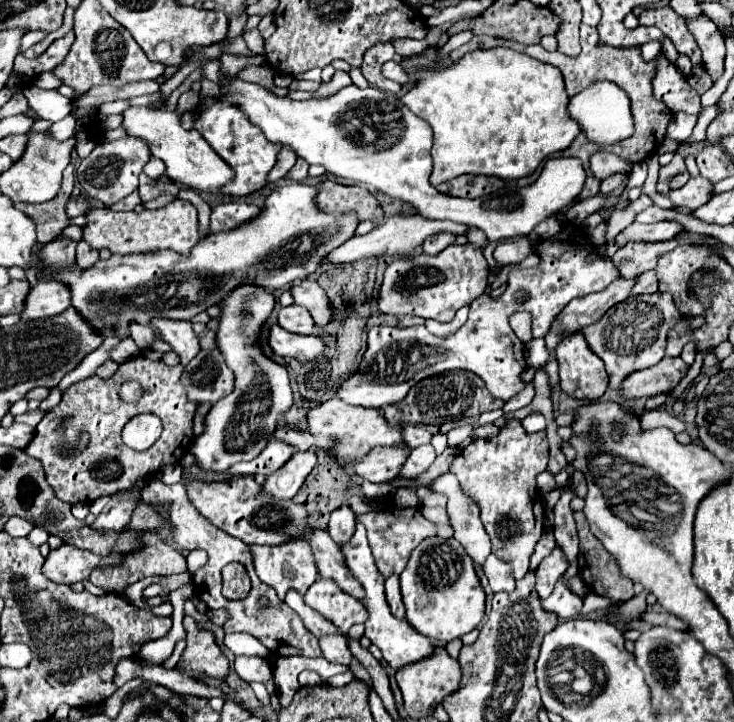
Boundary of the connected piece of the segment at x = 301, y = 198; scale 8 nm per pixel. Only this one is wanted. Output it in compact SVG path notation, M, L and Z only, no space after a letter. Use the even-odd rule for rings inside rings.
M291 183L279 187L265 199L265 209L261 209L261 213L253 217L253 221L247 221L245 225L239 225L237 229L229 229L225 233L209 233L201 237L189 255L173 253L173 249L161 249L157 253L141 253L141 255L111 255L109 259L99 259L97 265L89 269L81 269L75 263L57 273L47 273L47 277L57 279L69 287L71 307L75 307L77 313L85 315L89 327L93 327L95 333L99 333L101 337L119 335L121 339L125 339L129 337L129 323L135 321L141 325L149 325L153 317L165 317L171 321L191 321L197 313L213 305L221 305L221 301L233 289L237 289L237 285L247 283L275 291L287 287L287 283L293 283L295 279L305 279L321 265L321 257L327 257L337 245L343 245L349 237L355 235L355 227L359 225L357 215L319 211L315 201L317 193L319 189L315 185L305 185L305 183ZM303 235L309 235L313 239L313 245L307 253L297 253L295 249L291 251L283 249L293 241L301 239Z

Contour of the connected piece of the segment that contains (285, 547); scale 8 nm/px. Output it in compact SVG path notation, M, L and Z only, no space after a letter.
M295 539L277 547L261 547L261 545L251 545L251 553L255 557L255 571L259 575L259 579L273 587L279 595L281 601L285 601L285 593L295 589L297 593L305 595L305 591L309 589L309 585L313 585L317 581L317 565L315 565L315 557L309 549L309 543L305 539Z

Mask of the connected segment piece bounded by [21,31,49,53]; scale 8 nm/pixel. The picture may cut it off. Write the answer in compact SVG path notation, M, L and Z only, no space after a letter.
M29 31L29 33L23 37L23 47L21 47L21 53L23 53L27 47L31 47L31 45L39 43L41 39L45 39L47 35L49 35L49 31Z

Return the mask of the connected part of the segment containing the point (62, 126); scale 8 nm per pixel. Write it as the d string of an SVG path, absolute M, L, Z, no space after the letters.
M69 113L65 119L61 119L59 123L53 123L49 131L53 131L53 137L59 141L65 141L75 134L75 126L77 115Z

